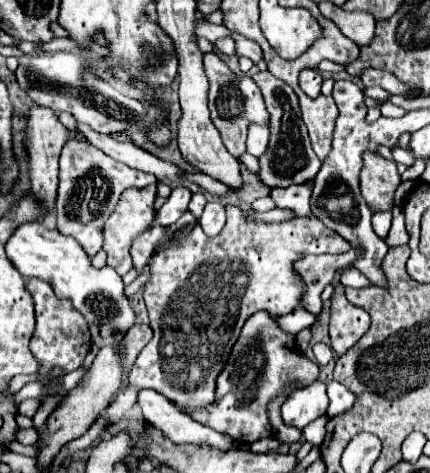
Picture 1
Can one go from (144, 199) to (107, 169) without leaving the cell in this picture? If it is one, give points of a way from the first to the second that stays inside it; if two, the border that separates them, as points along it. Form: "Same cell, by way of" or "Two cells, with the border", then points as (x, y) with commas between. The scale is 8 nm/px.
Two cells, with the border (102, 249), (103, 225), (110, 218), (112, 212), (114, 212), (122, 194), (130, 188), (142, 189), (146, 186), (157, 184)

